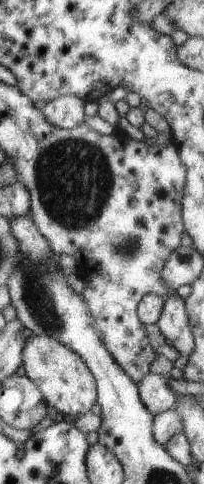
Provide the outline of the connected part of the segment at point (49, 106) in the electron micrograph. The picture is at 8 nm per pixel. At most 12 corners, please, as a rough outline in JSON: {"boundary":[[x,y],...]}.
{"boundary":[[75,95],[47,101],[50,125],[70,129],[83,121],[85,102]]}

